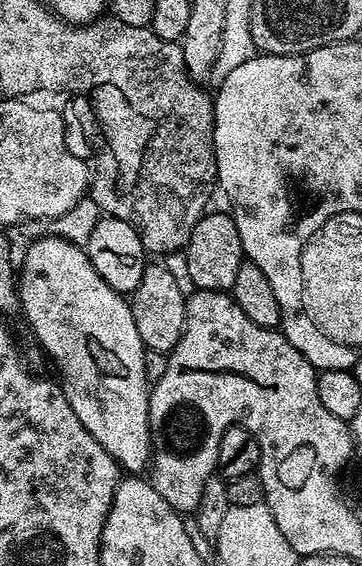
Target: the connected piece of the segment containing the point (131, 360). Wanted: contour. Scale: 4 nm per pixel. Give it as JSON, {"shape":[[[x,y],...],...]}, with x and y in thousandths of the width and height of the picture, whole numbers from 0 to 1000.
{"shape":[[[144,415],[108,419],[77,436],[64,454],[64,475],[58,468],[47,489],[47,509],[61,558],[75,558],[122,625],[152,636],[174,664],[174,696],[191,705],[191,719],[202,719],[213,740],[224,740],[235,761],[312,804],[331,830],[362,839],[392,837],[414,823],[423,799],[412,747],[417,698],[401,663],[401,611],[390,592],[378,592],[378,571],[367,571],[354,527],[312,514],[312,507],[268,486],[238,438]]]}

